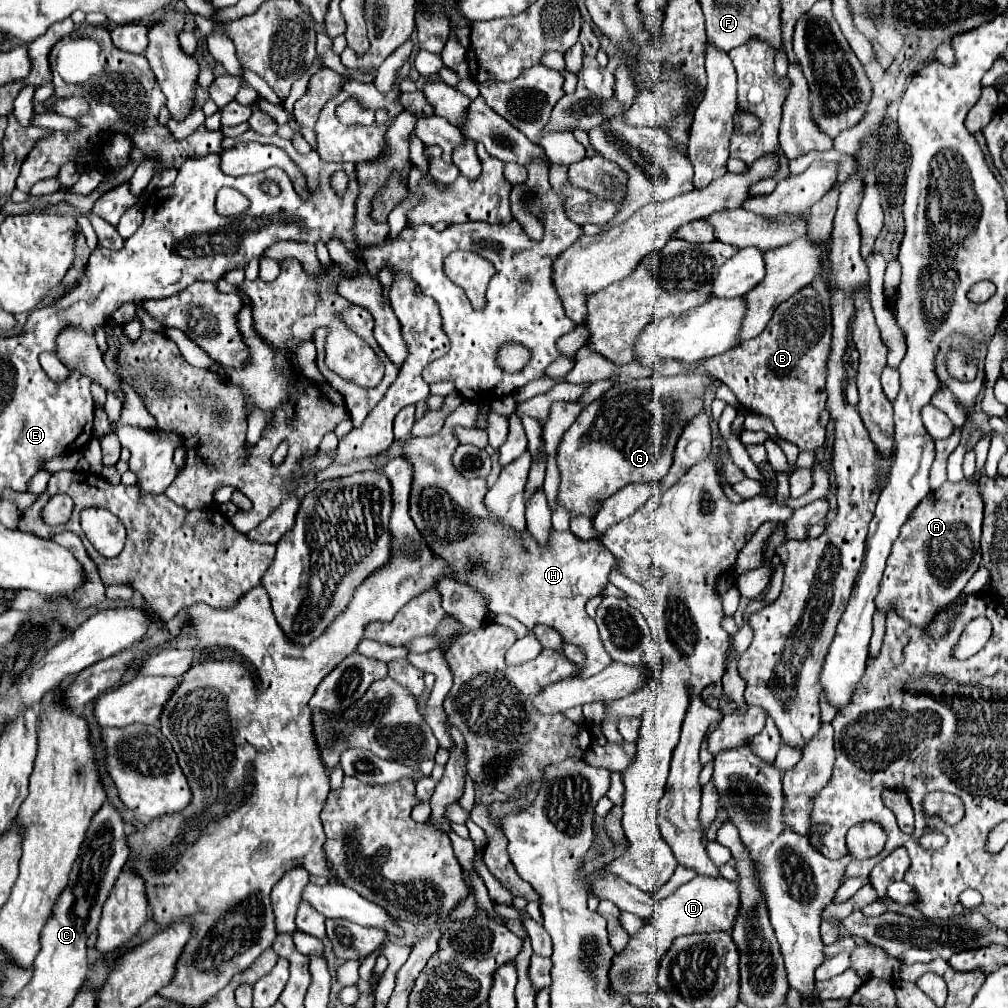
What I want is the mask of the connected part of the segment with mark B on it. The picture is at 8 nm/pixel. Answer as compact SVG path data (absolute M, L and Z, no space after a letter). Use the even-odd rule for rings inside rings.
M805 286L781 306L769 320L769 326L745 344L703 362L711 378L721 380L733 390L737 402L747 412L771 418L781 438L799 446L799 450L819 448L825 442L825 430L819 426L819 414L825 410L825 360L831 340L831 302L829 294Z

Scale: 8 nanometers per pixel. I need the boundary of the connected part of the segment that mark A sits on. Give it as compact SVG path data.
M945 482L939 490L929 492L901 526L897 542L875 598L879 612L901 614L915 626L927 626L937 612L945 610L965 588L967 580L977 572L981 562L981 520L983 500L977 486Z

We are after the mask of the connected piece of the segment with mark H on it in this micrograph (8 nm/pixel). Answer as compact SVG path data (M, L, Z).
M465 400L447 418L439 434L405 440L405 454L401 458L407 458L413 470L409 514L427 546L459 570L455 580L477 586L485 596L489 596L489 608L493 614L509 614L529 630L537 624L555 628L565 642L579 646L583 656L587 656L577 678L589 678L609 666L611 658L601 646L595 620L591 620L585 612L585 602L605 588L607 576L615 568L615 558L601 544L601 540L585 542L575 538L571 532L555 530L549 546L541 552L527 532L517 544L507 538L507 528L489 520L489 512L483 506L483 498L487 494L485 478L463 478L457 474L451 460L455 448L459 446L451 434L451 426L459 424L473 428L475 414L477 404Z

